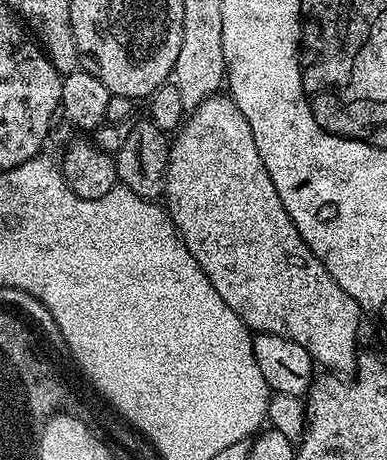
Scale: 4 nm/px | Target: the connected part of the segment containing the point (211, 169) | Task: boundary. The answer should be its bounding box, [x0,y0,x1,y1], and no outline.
[161,95,361,375]

